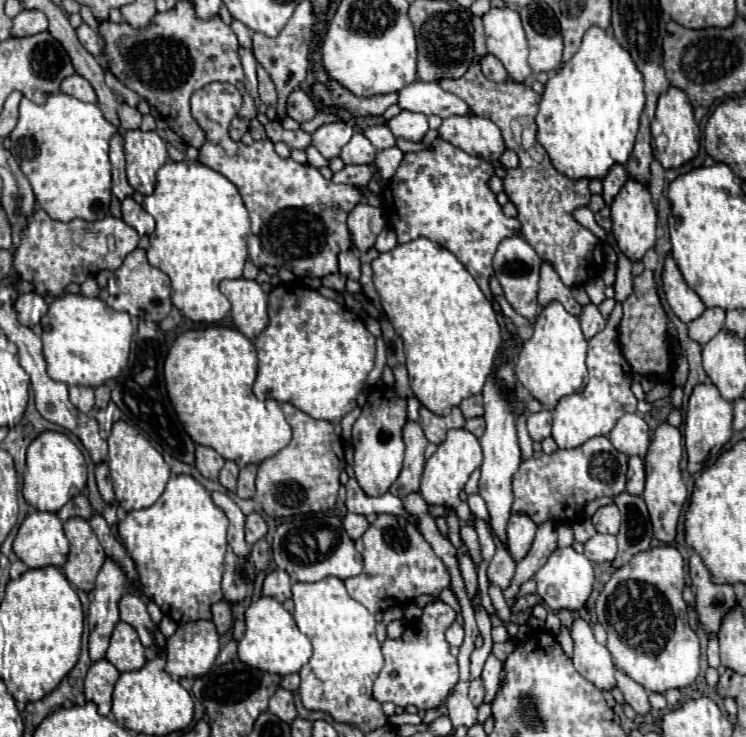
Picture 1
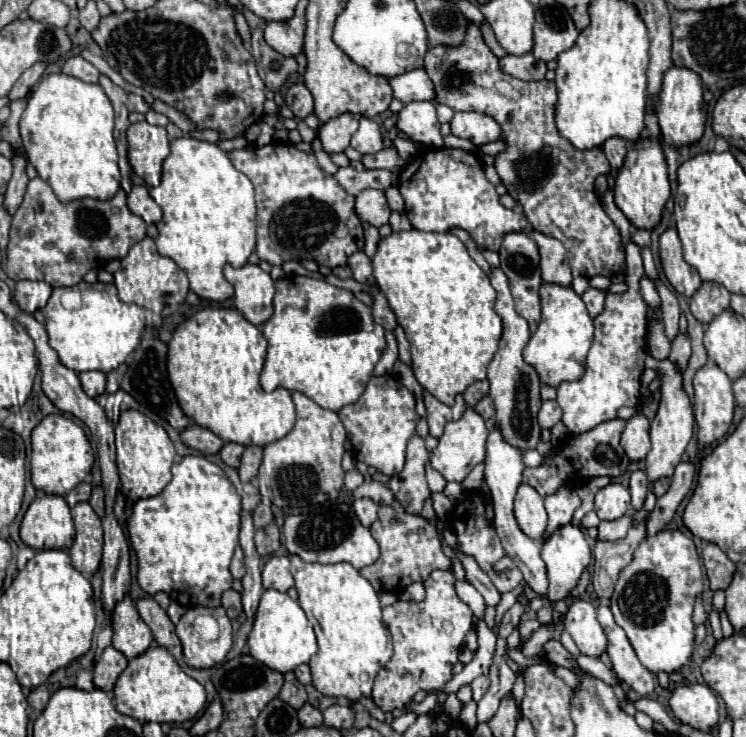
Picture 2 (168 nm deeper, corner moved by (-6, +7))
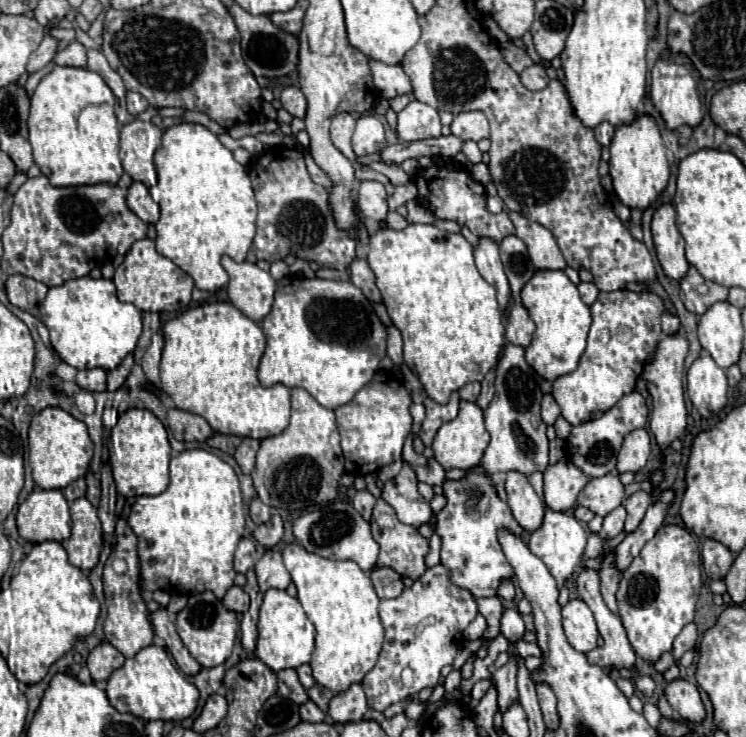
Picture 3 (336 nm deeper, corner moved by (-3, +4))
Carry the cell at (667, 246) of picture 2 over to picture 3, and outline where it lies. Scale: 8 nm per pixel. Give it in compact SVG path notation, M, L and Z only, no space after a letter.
M663 204L651 222L653 242L657 250L659 264L667 278L681 282L689 270L689 262L683 252L683 238L675 228L675 208L671 204Z

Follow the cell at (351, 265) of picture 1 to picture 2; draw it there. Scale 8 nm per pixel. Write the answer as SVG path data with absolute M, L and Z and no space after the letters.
M356 251L354 255L350 255L348 265L350 265L352 273L354 273L352 277L358 283L370 283L372 281L372 261L364 251Z

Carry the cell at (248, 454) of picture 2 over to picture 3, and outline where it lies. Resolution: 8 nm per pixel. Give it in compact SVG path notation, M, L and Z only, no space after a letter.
M243 438L243 442L239 444L239 448L235 452L235 460L237 460L237 464L239 464L243 474L251 474L253 472L257 450L259 450L259 440Z

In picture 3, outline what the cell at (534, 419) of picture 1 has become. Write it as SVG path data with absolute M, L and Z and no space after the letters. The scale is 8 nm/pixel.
M551 394L543 396L543 402L541 402L541 418L543 418L543 422L547 426L553 426L555 420L559 418L559 414L561 414L561 410L559 410L555 398Z

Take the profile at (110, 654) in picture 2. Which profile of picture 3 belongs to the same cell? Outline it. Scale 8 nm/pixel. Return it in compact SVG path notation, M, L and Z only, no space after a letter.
M101 642L97 648L91 650L87 658L87 668L93 682L105 682L113 670L123 666L123 662L125 658L117 648L113 648L109 642Z

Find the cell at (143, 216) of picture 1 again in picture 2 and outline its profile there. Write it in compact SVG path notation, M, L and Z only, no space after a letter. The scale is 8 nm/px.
M134 185L130 195L128 195L128 207L134 215L142 217L148 225L150 223L158 223L162 219L162 209L158 207L158 203L150 197L148 189L144 185Z

